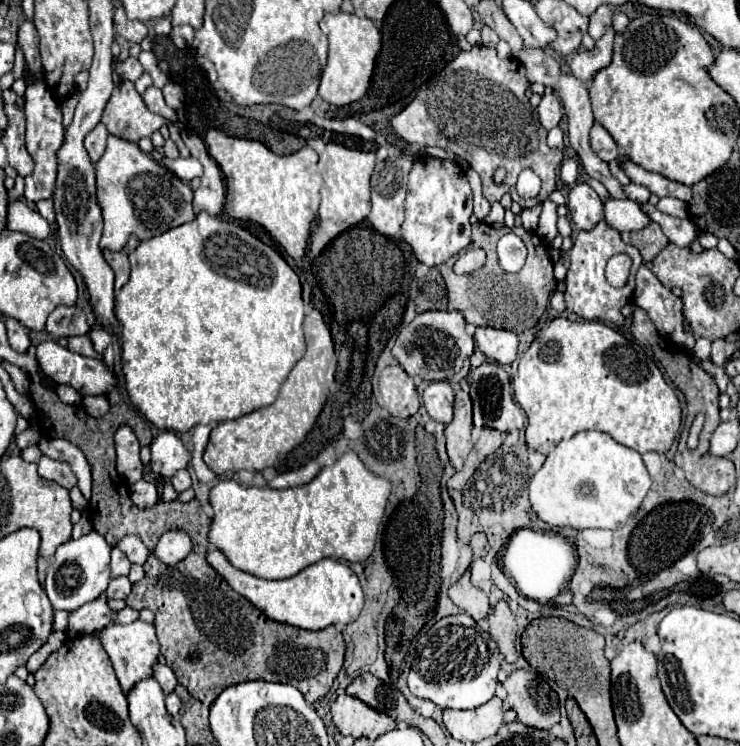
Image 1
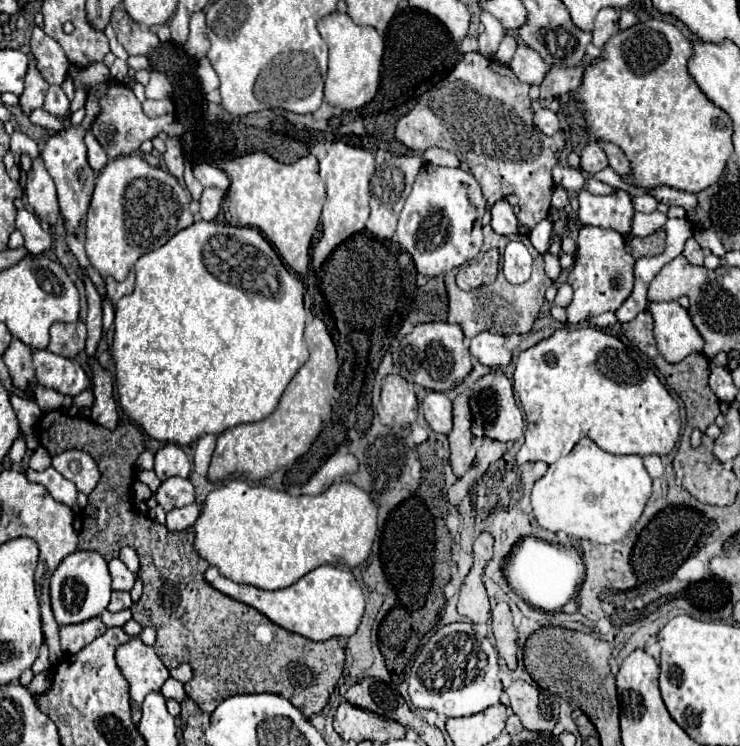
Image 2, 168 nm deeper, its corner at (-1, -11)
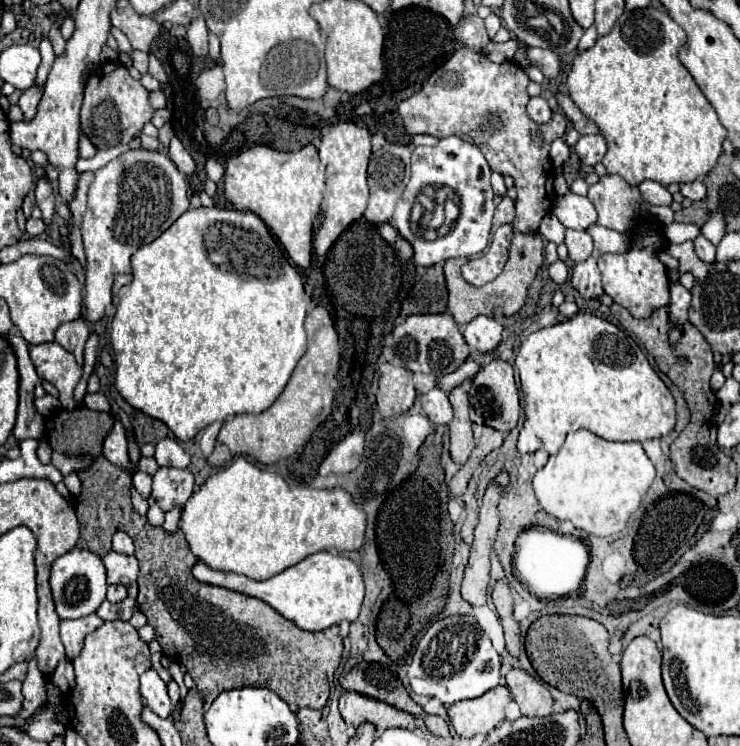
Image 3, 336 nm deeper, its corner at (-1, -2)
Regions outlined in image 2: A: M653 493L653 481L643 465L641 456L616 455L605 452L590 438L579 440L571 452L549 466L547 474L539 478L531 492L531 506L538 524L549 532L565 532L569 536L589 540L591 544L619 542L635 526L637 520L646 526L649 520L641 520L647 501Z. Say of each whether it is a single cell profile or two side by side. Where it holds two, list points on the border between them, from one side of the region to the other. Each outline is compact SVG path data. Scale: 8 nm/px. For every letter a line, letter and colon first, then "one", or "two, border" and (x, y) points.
A: one

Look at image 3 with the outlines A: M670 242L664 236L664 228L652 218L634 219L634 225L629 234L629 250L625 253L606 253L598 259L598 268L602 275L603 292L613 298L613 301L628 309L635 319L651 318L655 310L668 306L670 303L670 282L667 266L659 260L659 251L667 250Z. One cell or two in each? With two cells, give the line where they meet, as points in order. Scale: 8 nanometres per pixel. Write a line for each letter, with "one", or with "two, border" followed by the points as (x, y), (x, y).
A: one

